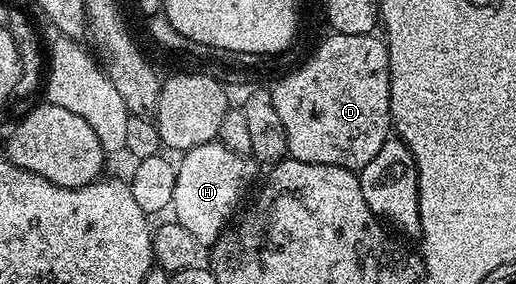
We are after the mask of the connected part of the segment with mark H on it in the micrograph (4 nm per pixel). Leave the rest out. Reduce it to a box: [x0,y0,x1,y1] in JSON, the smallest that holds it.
[172,139,250,247]

